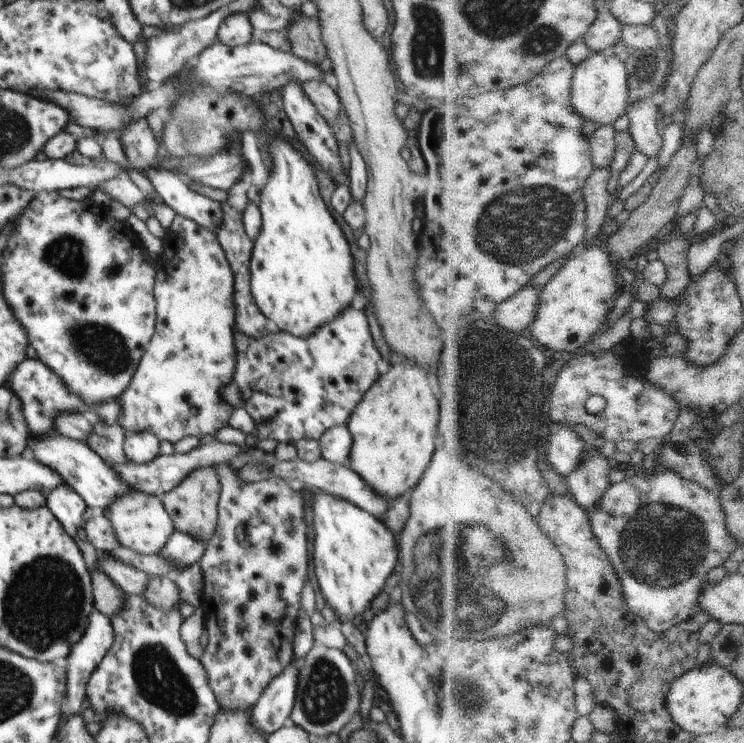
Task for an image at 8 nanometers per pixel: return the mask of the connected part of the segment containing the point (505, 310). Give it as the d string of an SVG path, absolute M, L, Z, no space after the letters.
M530 286L498 306L492 320L508 332L529 332L540 312L540 296L544 288Z

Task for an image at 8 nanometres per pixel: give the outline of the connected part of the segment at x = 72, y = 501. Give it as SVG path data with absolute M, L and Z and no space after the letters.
M63 483L62 486L48 492L46 497L47 507L56 516L56 520L60 520L68 536L72 536L75 541L77 535L84 538L82 528L85 524L84 510L87 504L76 494L76 491Z

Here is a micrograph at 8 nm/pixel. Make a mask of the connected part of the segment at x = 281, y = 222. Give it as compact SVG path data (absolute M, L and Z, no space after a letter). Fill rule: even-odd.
M274 136L268 142L268 152L272 156L272 172L266 186L258 192L262 226L260 234L253 241L250 290L261 313L272 320L280 331L296 338L308 338L320 326L336 320L340 312L348 308L348 304L355 305L362 301L359 284L354 280L356 272L350 244L320 195L315 168L284 139L282 136ZM354 294L358 296L358 302L352 302Z

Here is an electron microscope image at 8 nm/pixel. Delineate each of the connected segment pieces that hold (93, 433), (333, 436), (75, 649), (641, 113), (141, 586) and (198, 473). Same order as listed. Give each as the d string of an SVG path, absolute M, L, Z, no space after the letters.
M102 420L92 425L86 444L106 462L106 464L124 464L127 461L123 444L126 438L124 428L117 422L104 424Z
M346 425L326 430L318 441L324 459L348 467L353 438Z
M93 608L88 617L88 624L82 638L72 645L69 655L65 659L66 665L66 694L64 704L62 704L62 718L60 724L64 724L70 716L79 714L82 710L82 702L86 699L86 686L88 679L100 661L104 658L106 652L113 642L113 626L110 618L104 616L102 612L98 612L98 608Z
M646 98L631 104L627 114L630 119L629 129L637 142L637 150L650 158L658 156L664 148L660 108L654 104L652 98Z
M101 553L98 556L102 572L123 592L134 595L143 595L150 576L136 567L124 564L108 553Z
M208 467L194 470L176 488L165 493L161 497L162 504L170 515L175 530L190 534L192 538L197 538L207 544L216 532L220 489L221 484L214 472L214 467Z

